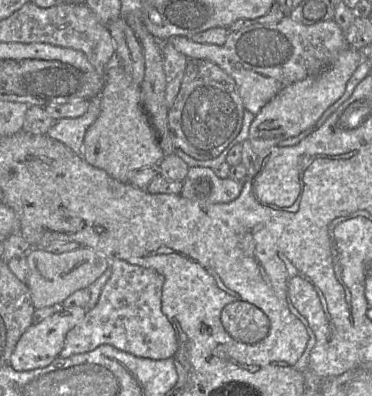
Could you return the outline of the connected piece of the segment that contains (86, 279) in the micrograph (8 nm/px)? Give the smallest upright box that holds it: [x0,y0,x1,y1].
[27,247,110,309]

